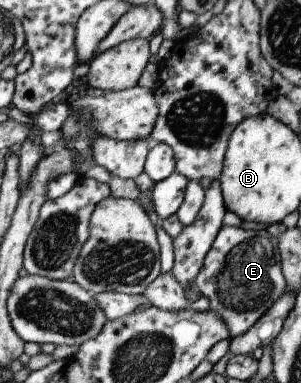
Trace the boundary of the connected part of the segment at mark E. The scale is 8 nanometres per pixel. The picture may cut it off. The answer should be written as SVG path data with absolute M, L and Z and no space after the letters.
M220 226L192 283L199 295L208 300L209 310L228 328L229 338L247 332L285 290L279 261L277 238L270 237L266 230Z

